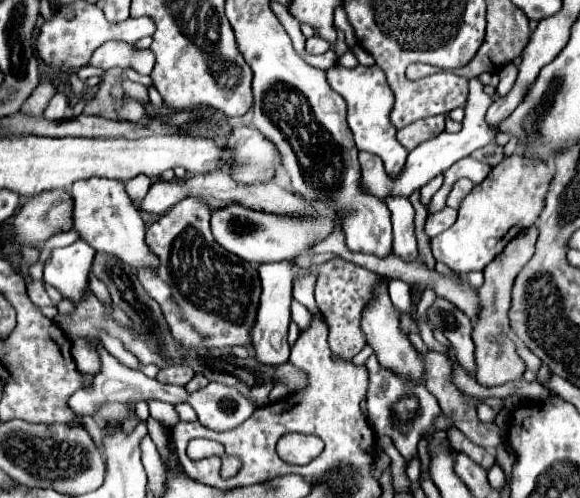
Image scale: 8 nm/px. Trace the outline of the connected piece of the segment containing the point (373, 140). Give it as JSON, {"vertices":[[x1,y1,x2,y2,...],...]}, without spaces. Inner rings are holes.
{"vertices":[[358,65,356,69,344,69,344,67,330,67,328,71,328,83,330,87,342,95,342,99,348,105,348,127,354,135,356,147,360,151,370,151,374,155,378,155,384,161,386,173,390,177,398,177,404,163,406,163,406,155,408,151,396,141,396,129,390,125,390,109,394,103,392,91,386,83,386,77,382,73,380,67,372,65,372,67,364,67]]}

